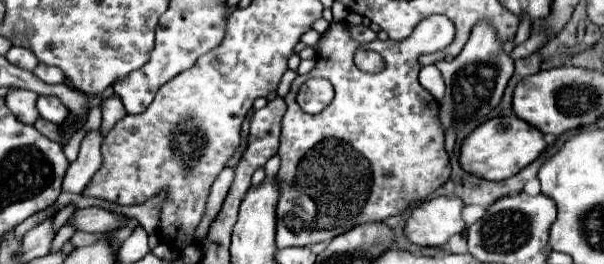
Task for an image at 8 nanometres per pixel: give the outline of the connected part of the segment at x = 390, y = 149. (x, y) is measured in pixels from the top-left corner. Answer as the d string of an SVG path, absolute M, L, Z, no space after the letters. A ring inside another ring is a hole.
M429 16L421 20L415 32L403 42L369 42L359 44L351 38L349 26L345 22L331 22L327 32L321 34L317 42L317 62L315 68L305 74L297 76L289 94L285 96L287 112L281 120L281 146L279 158L281 168L277 172L279 184L279 202L277 202L277 232L275 244L277 248L289 246L311 246L315 242L331 242L335 236L371 220L385 220L395 214L403 214L413 202L425 200L431 192L435 192L441 184L445 184L451 176L449 158L445 152L445 138L437 118L439 102L419 84L419 62L417 56L425 52L437 52L447 48L455 38L455 26L447 16ZM359 48L377 50L387 66L377 74L361 72L355 62L353 54ZM323 76L335 88L333 102L321 114L305 114L299 104L295 102L297 90L301 82L309 78Z

